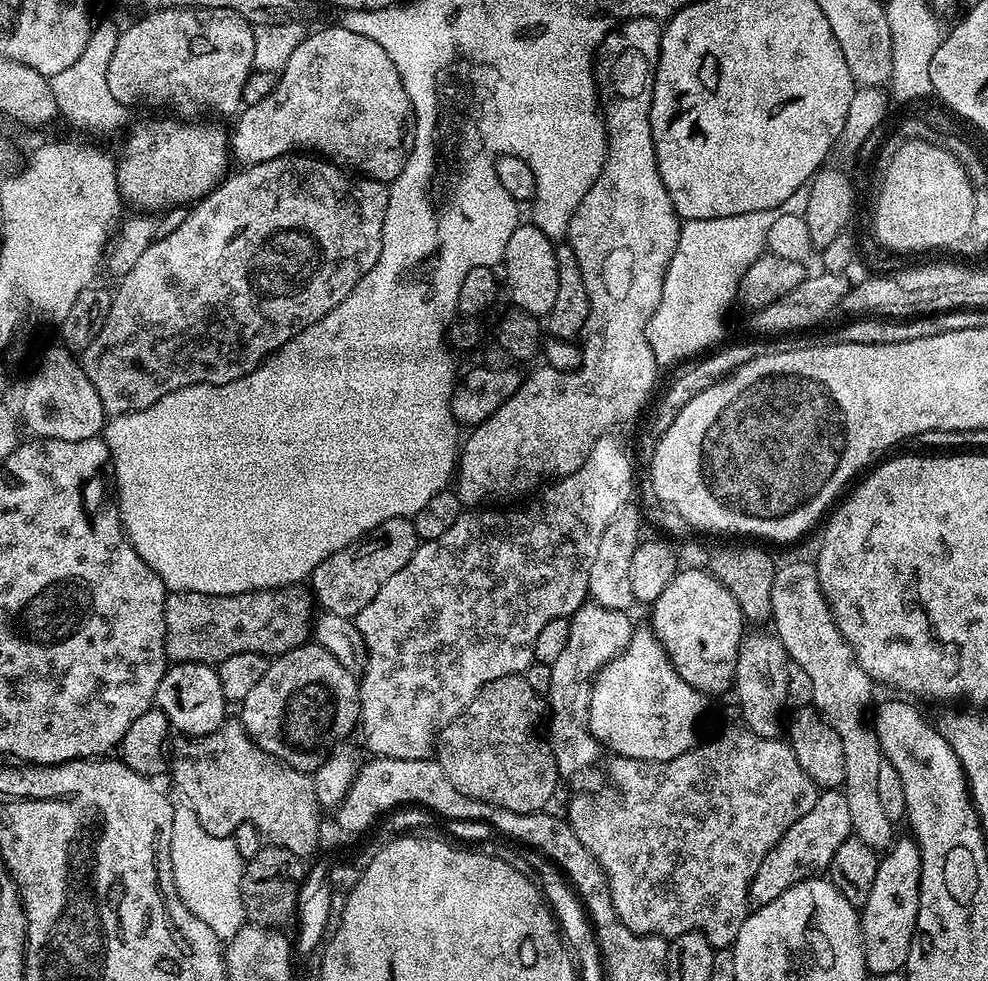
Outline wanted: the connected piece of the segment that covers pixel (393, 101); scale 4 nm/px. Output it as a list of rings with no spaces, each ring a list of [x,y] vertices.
[[[339,26],[320,28],[317,32],[314,32],[314,30],[309,31],[301,45],[295,47],[294,54],[290,55],[289,61],[279,70],[278,79],[270,94],[266,95],[266,98],[262,98],[262,102],[258,102],[257,105],[245,107],[235,117],[234,123],[236,125],[231,125],[230,128],[230,156],[235,163],[237,160],[237,165],[247,166],[250,164],[261,164],[270,158],[287,156],[295,153],[297,150],[307,150],[309,153],[319,154],[321,157],[327,158],[341,166],[347,166],[357,173],[363,174],[367,179],[391,182],[398,178],[398,174],[402,174],[402,170],[408,161],[410,121],[412,119],[412,103],[406,94],[406,86],[402,86],[402,78],[398,74],[398,70],[394,70],[394,62],[390,58],[390,54],[386,54],[386,50],[382,50],[382,46],[378,46],[378,42],[374,42],[362,34],[354,34],[354,30],[346,30]]]

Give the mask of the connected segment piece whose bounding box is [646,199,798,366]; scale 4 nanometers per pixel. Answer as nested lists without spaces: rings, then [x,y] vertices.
[[[791,199],[782,207],[770,210],[737,216],[711,216],[705,220],[681,223],[678,246],[662,282],[658,310],[654,310],[646,326],[646,338],[650,342],[650,350],[654,350],[657,365],[691,361],[725,339],[724,315],[732,300],[734,304],[737,299],[742,274],[746,274],[749,266],[764,255],[770,225],[782,218],[784,211],[795,212],[797,208],[797,201]]]

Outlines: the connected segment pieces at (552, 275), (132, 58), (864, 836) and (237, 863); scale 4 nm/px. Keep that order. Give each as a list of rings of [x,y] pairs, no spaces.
[[[531,222],[520,223],[514,234],[510,234],[510,242],[506,242],[503,268],[506,292],[512,295],[512,300],[516,303],[513,305],[519,311],[530,313],[531,316],[547,317],[550,306],[554,306],[554,297],[558,294],[558,266],[554,240]]]
[[[172,8],[168,12],[149,12],[139,17],[128,29],[124,28],[117,40],[114,54],[111,55],[109,69],[106,72],[107,85],[114,94],[114,98],[127,106],[133,104],[161,104],[164,108],[169,108],[173,117],[179,118],[185,122],[195,121],[197,118],[208,118],[213,112],[216,116],[235,117],[241,111],[241,96],[243,87],[246,83],[247,76],[254,69],[255,62],[255,34],[253,25],[246,22],[246,18],[242,18],[238,14],[234,14],[234,10],[186,10],[185,8]]]
[[[792,560],[789,564],[781,563],[777,567],[772,587],[770,624],[774,635],[788,651],[789,661],[810,674],[810,683],[814,686],[812,704],[816,711],[832,727],[834,734],[842,738],[842,791],[850,805],[850,822],[854,835],[871,848],[891,848],[894,821],[886,818],[882,802],[878,799],[878,766],[882,766],[886,761],[880,750],[875,727],[870,723],[870,709],[874,704],[874,682],[866,674],[866,670],[862,670],[851,644],[846,642],[846,638],[842,638],[838,630],[832,607],[828,605],[828,599],[824,597],[818,580],[815,563]]]
[[[180,802],[174,807],[174,826],[170,834],[170,858],[174,870],[174,886],[178,890],[178,898],[182,898],[182,902],[186,906],[186,910],[190,910],[190,914],[194,914],[194,918],[206,922],[206,926],[210,926],[210,930],[214,930],[214,934],[220,937],[221,941],[232,940],[234,934],[238,934],[238,930],[246,923],[240,893],[240,883],[246,861],[238,854],[238,846],[234,846],[234,842],[229,837],[206,834],[202,822],[198,822],[194,810],[190,810],[188,804]]]

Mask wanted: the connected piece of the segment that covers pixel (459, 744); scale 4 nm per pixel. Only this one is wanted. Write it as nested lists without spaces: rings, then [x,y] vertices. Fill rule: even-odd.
[[[522,674],[498,678],[487,684],[468,703],[468,709],[436,737],[434,759],[446,770],[446,778],[450,778],[452,785],[470,798],[515,812],[543,812],[556,792],[556,783],[562,780],[552,747],[541,733],[540,736],[536,733],[540,711],[543,713],[545,708],[541,693],[535,692]]]

